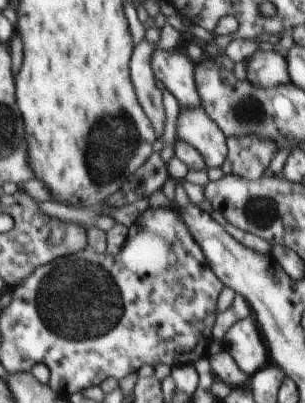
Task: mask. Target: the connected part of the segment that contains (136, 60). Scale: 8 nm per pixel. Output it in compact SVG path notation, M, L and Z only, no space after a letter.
M143 40L135 46L133 57L131 57L131 79L139 97L139 103L147 114L155 131L160 132L165 123L165 107L163 106L162 91L155 84L151 67L151 58L156 45Z

